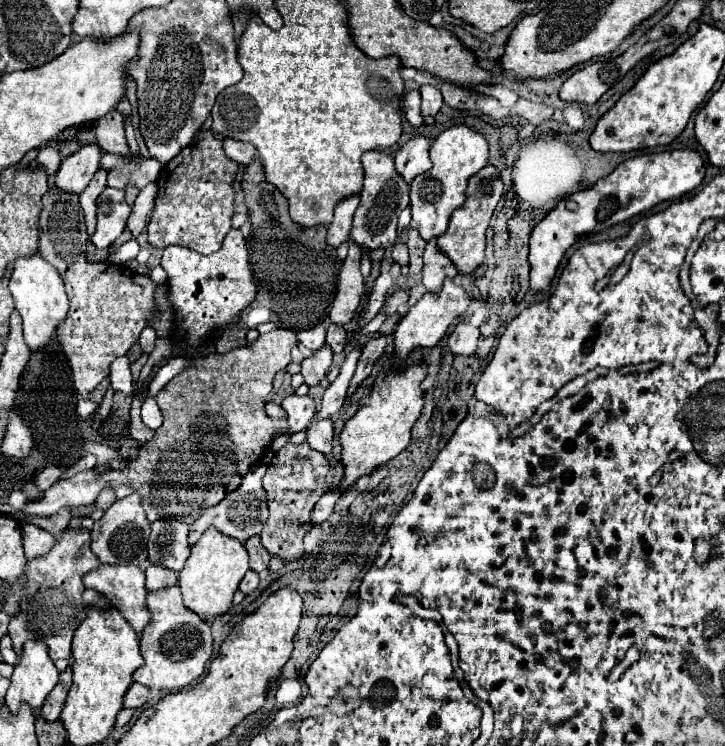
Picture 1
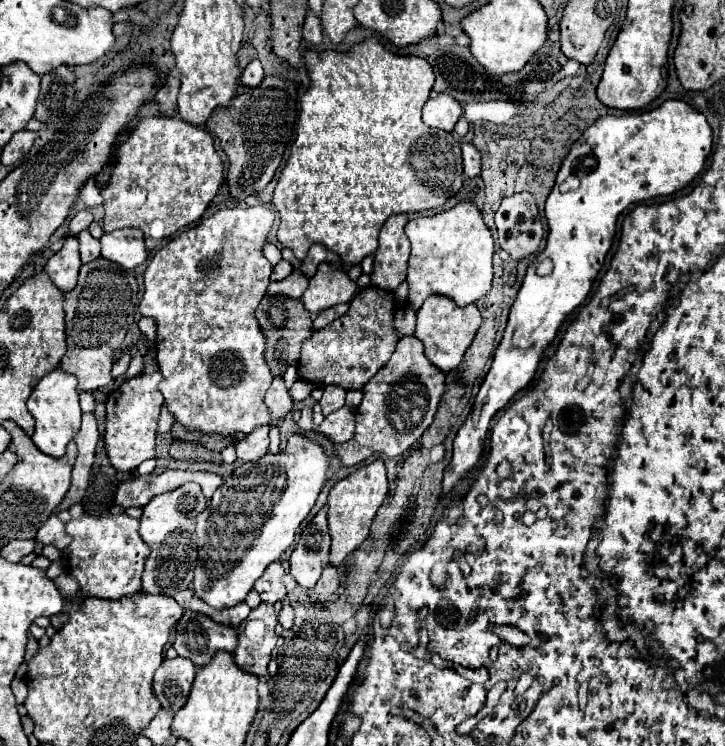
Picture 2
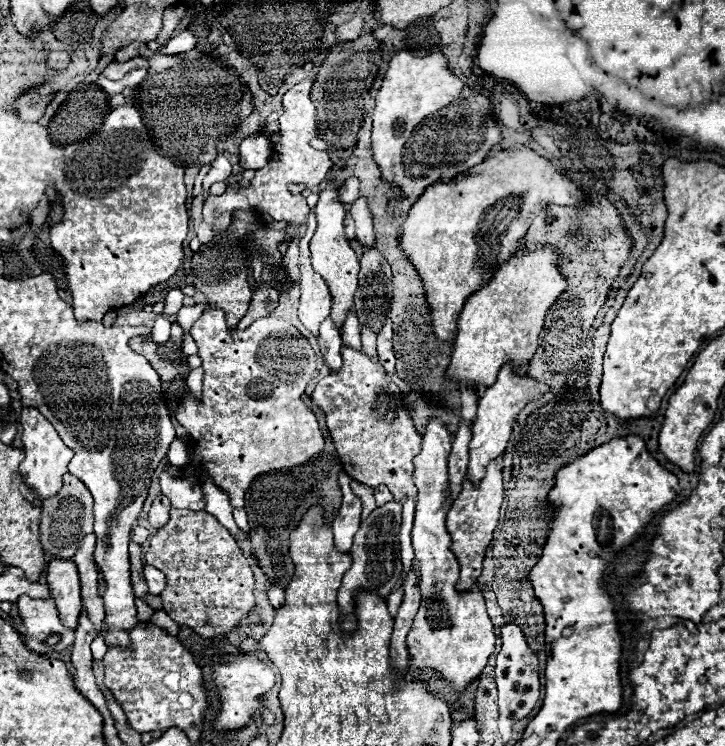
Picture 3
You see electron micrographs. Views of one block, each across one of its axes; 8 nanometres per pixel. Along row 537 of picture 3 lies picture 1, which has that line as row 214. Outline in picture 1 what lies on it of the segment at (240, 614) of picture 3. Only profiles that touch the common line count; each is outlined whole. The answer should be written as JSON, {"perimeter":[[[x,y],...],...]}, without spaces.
{"perimeter":[[[210,130],[202,132],[198,144],[184,148],[160,172],[156,182],[156,208],[148,222],[148,242],[154,248],[178,244],[198,254],[212,254],[220,250],[222,240],[230,230],[230,218],[234,214],[232,182],[236,172],[238,164],[232,162],[222,150],[222,136],[214,136]]]}

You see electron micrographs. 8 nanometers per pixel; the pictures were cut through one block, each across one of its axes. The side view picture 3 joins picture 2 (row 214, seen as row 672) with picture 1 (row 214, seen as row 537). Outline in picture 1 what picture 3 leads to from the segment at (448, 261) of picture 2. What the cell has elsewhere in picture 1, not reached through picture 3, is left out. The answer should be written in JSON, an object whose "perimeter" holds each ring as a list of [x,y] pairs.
{"perimeter":[[[462,124],[452,126],[434,140],[430,148],[430,160],[432,160],[432,168],[416,176],[410,184],[412,226],[420,232],[420,236],[426,242],[444,234],[448,228],[450,214],[464,204],[468,178],[488,164],[488,144],[482,134],[470,130],[468,126]]]}

